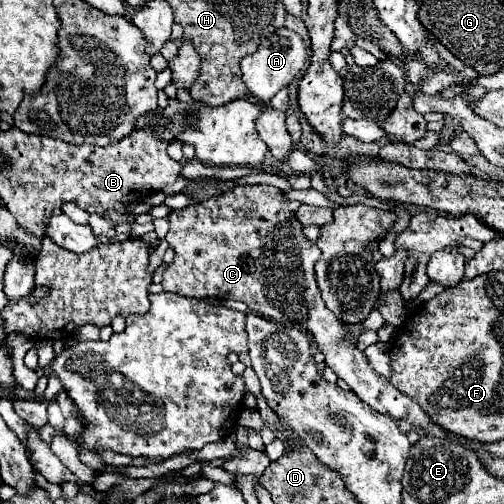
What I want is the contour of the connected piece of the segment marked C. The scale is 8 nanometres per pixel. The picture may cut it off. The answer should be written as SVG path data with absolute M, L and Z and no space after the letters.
M245 185L245 187L233 187L227 189L225 193L219 193L207 201L195 203L187 209L173 211L169 215L169 233L165 241L169 247L175 251L175 261L163 271L163 289L169 293L177 293L183 297L197 297L197 299L207 299L215 297L219 301L223 299L233 299L245 303L251 311L281 323L281 325L295 325L295 327L305 327L311 331L315 337L321 353L325 355L327 367L331 367L339 379L343 379L363 403L367 403L373 411L395 417L395 419L405 419L411 427L421 427L427 431L427 435L443 439L443 441L455 441L451 433L447 433L443 427L433 423L429 415L419 407L417 401L405 397L397 389L391 387L391 383L377 375L369 363L363 351L357 351L355 343L351 343L347 327L337 319L323 303L317 281L315 281L315 271L313 265L321 257L321 251L303 235L303 227L295 219L299 203L285 199L283 191L279 191L273 185Z

